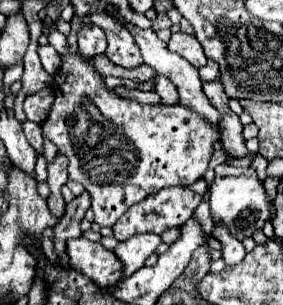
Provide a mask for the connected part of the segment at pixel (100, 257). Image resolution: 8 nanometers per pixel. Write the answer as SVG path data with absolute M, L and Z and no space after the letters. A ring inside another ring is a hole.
M86 237L68 239L68 255L70 267L98 283L102 289L116 287L118 281L124 277L124 265L114 255L102 247L102 243L92 243Z

